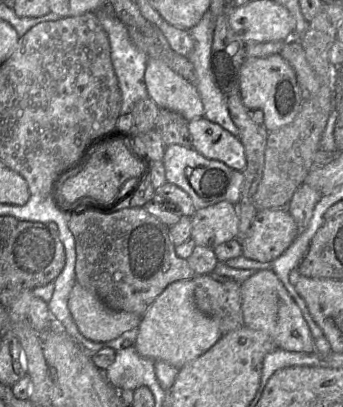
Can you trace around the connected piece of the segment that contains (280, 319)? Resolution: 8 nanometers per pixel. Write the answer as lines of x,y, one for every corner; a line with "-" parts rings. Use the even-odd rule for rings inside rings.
270,268
256,271
241,283
240,287
244,326
267,334
276,347
285,351
303,353
316,351
314,338
300,308

